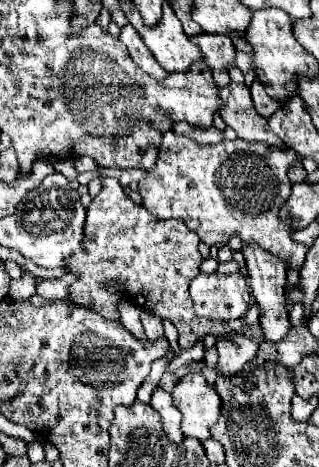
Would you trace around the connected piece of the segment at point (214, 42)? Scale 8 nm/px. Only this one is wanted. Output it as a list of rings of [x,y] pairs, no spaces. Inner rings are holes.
[[[199,34],[191,38],[195,46],[199,46],[203,62],[213,74],[213,82],[217,88],[223,88],[229,84],[227,66],[235,62],[235,46],[227,36],[207,36]]]

